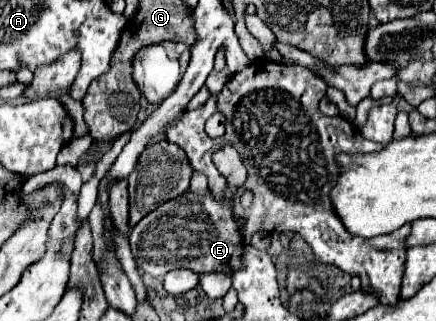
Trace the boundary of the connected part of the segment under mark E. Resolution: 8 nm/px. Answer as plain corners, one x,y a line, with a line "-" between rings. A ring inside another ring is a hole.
187,191
175,199
169,199
167,203
151,211
147,217
143,217
129,233
129,239
113,225
113,239
117,245
119,263
127,273
131,285
135,287
137,299
141,303
143,301
151,303
147,289
141,283
141,277
137,273
137,267
141,267
145,273
153,277
163,277
173,269
191,269
199,275
201,273
233,275
243,267
243,261
241,261
243,235
239,233
241,231
239,227
241,223
233,215
233,207
229,201
223,201
223,203
215,201
211,191
207,191
205,195
195,195
193,191
-
129,241
131,241
131,251
129,251

